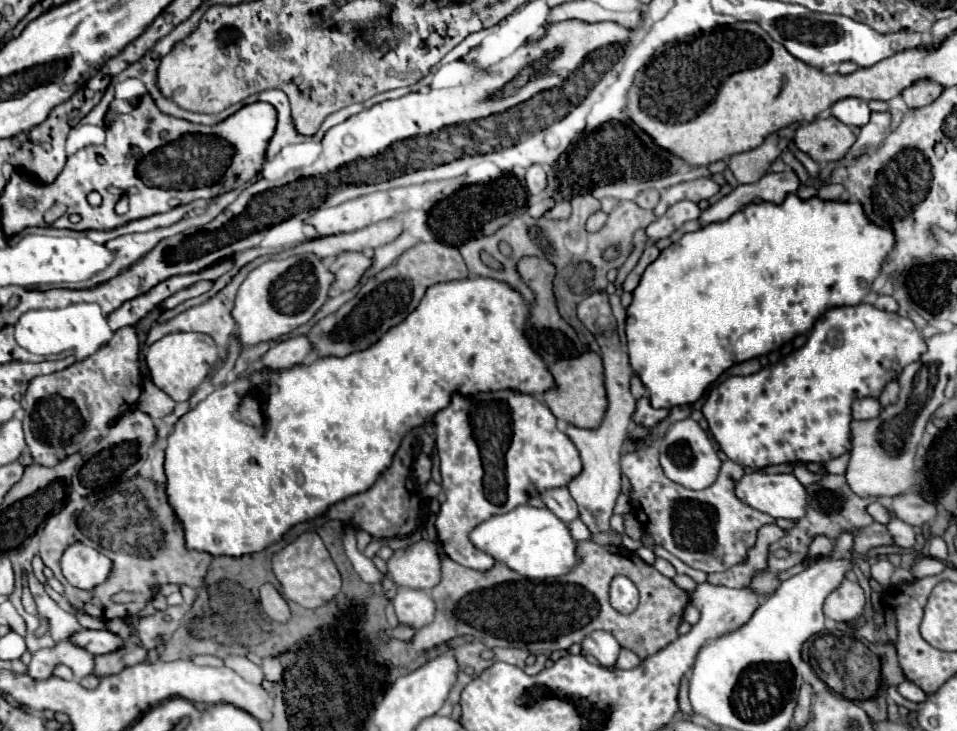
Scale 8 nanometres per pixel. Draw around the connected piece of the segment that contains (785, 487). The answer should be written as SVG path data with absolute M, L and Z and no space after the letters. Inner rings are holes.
M750 472L736 482L734 492L746 506L772 518L802 518L806 492L794 474Z

